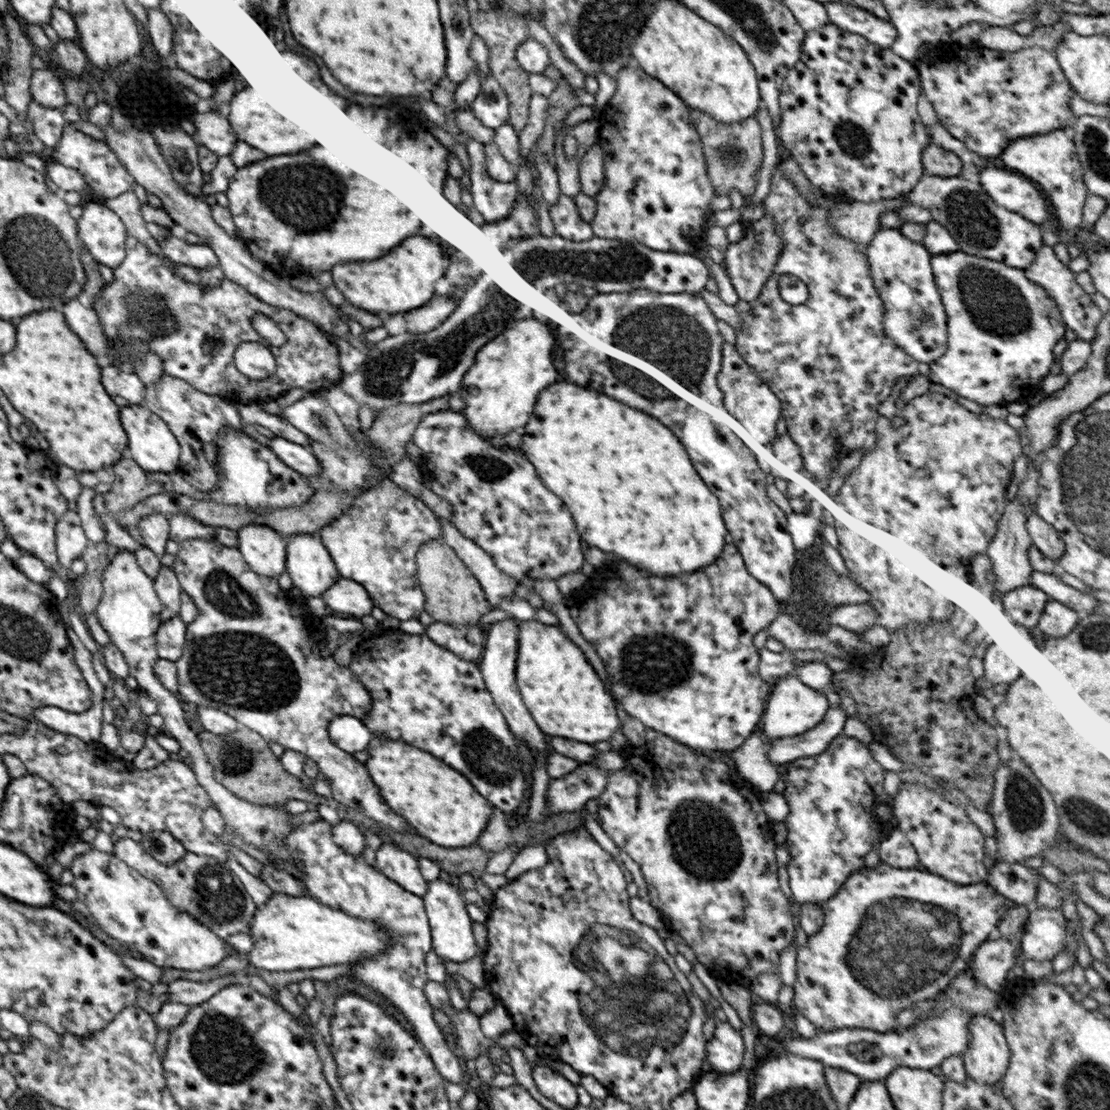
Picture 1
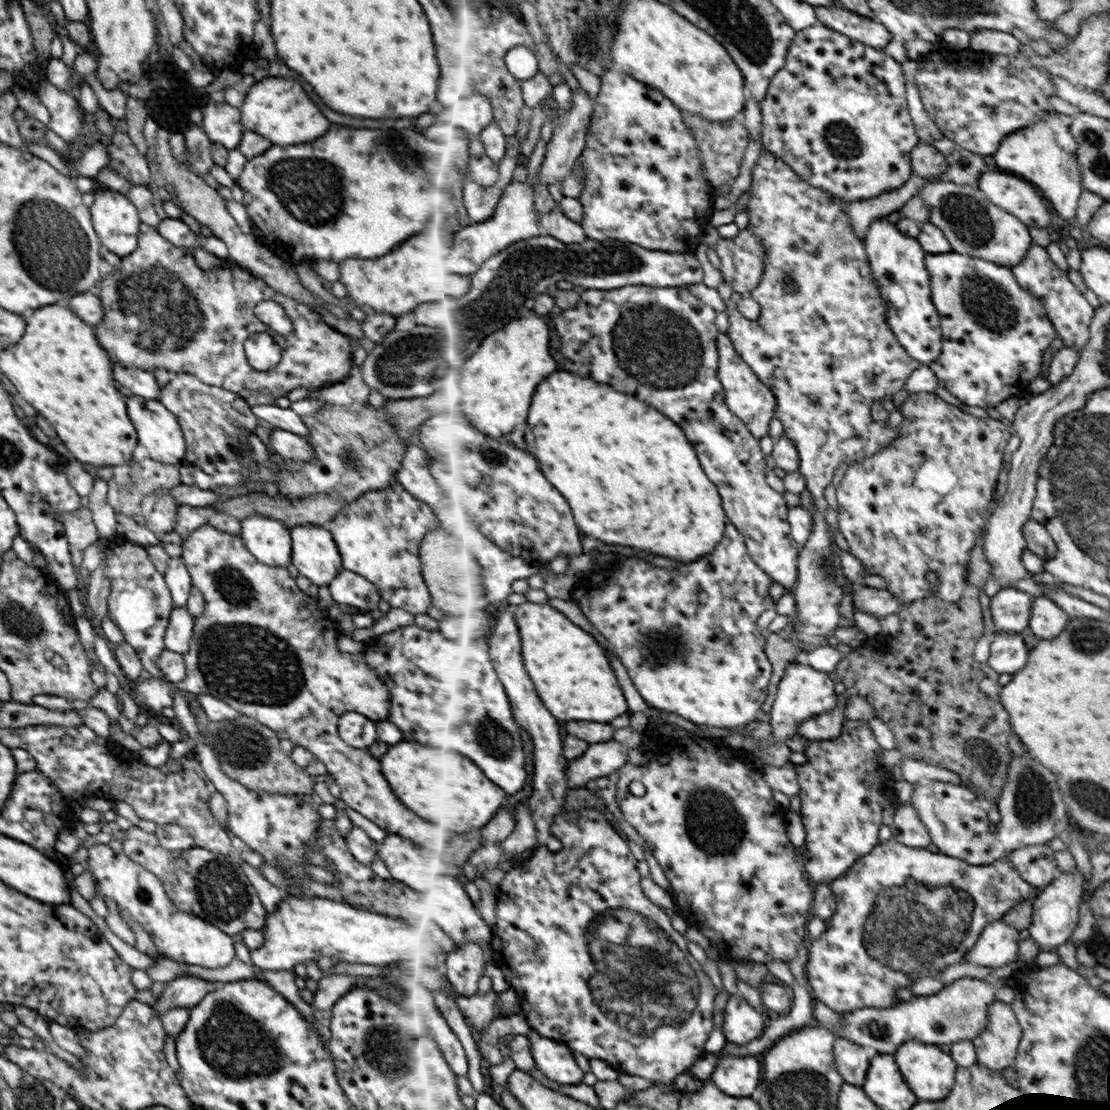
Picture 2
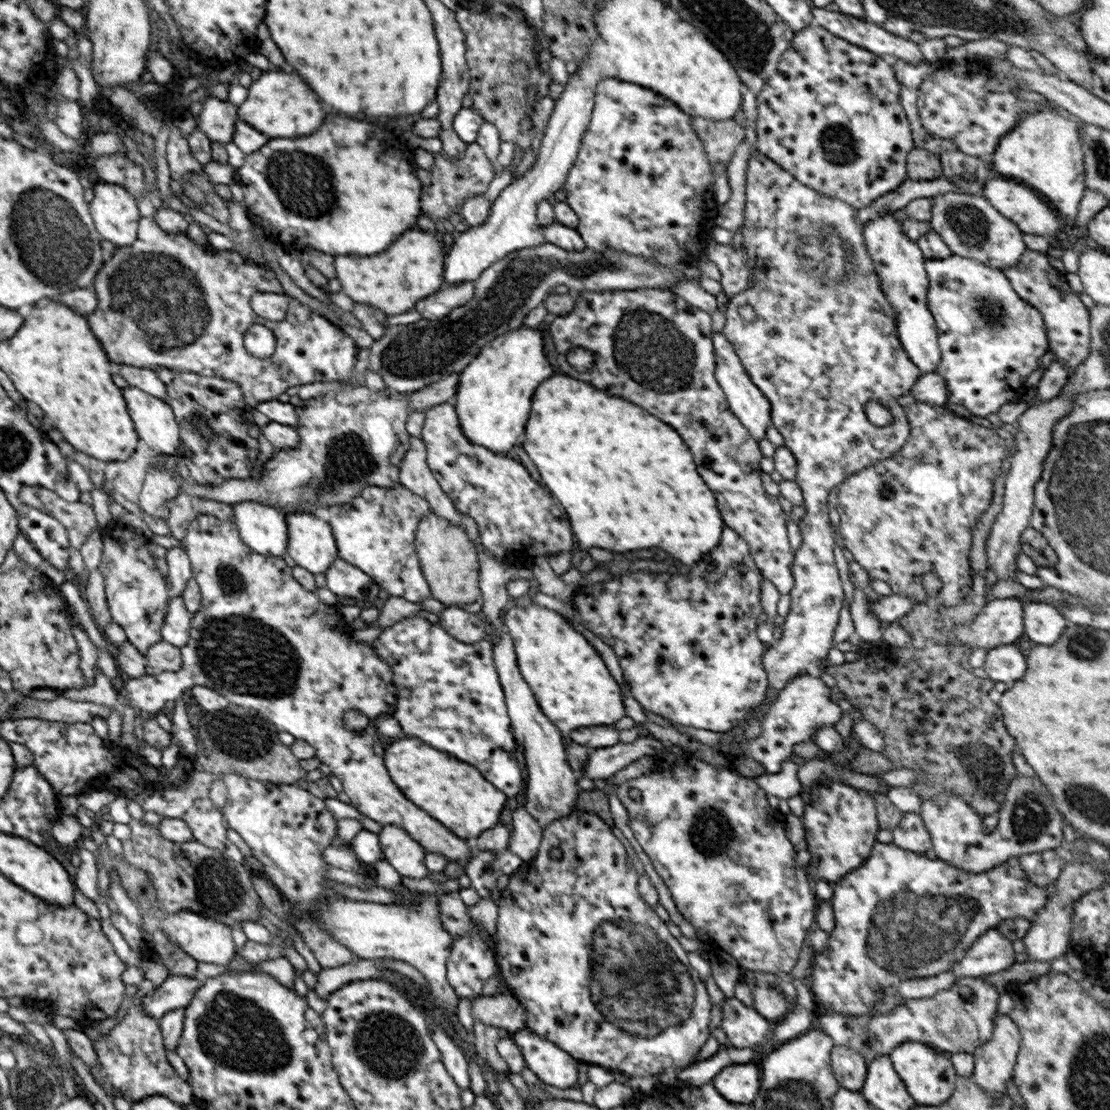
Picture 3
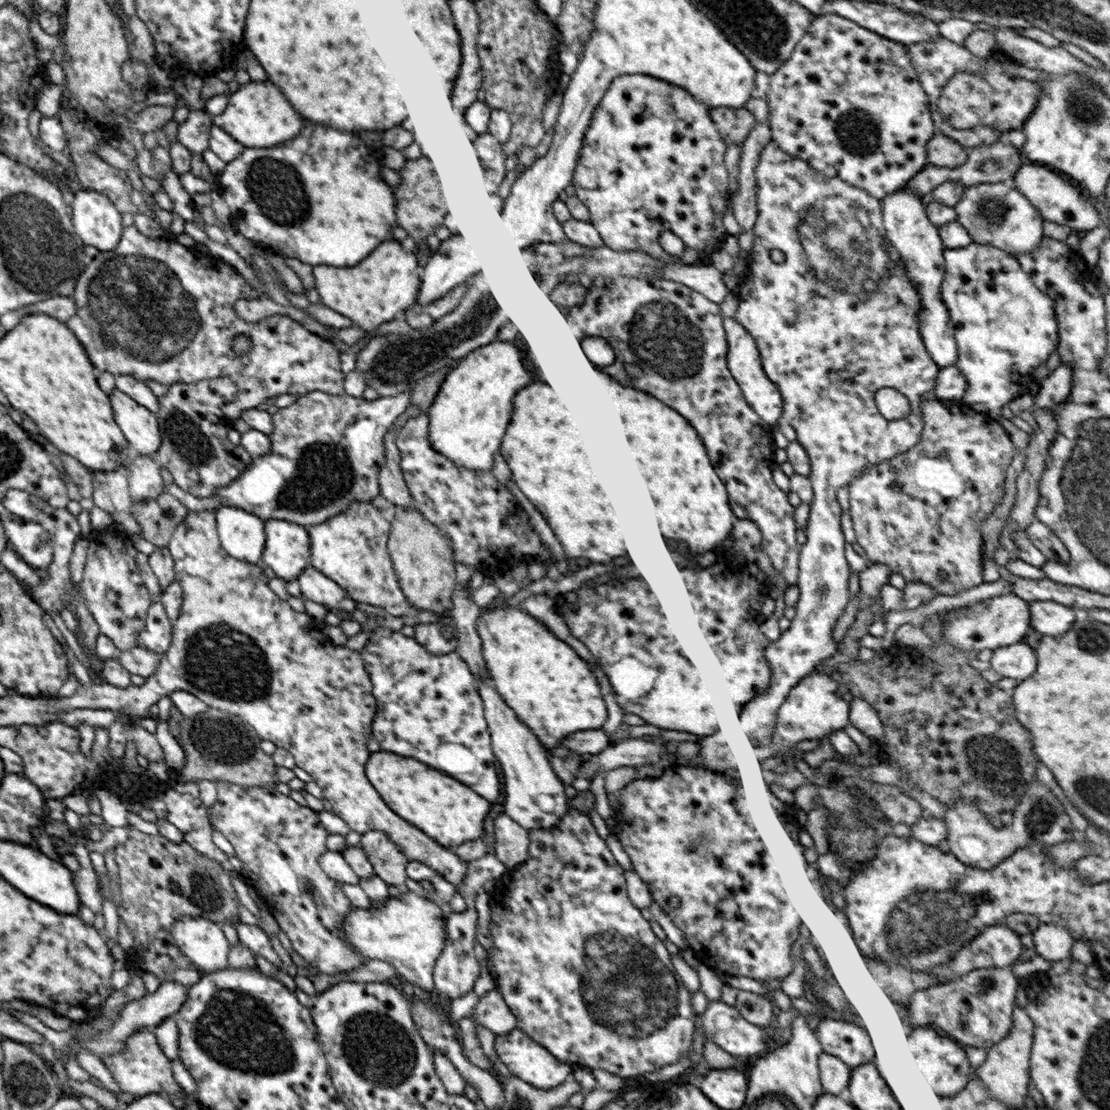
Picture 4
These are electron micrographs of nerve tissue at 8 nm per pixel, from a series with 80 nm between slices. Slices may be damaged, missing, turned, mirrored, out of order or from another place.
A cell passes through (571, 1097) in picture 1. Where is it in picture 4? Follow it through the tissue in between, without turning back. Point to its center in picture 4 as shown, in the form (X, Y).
(526, 1060)

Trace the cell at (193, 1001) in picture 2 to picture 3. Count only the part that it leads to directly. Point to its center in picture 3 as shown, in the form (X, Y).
(176, 994)

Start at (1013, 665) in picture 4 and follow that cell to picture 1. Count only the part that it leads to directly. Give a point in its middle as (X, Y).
(1002, 665)

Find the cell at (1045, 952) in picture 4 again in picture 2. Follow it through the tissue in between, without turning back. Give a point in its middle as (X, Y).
(1055, 913)

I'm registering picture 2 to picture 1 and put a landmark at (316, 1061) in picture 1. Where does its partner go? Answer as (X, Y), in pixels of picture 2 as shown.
(322, 1059)

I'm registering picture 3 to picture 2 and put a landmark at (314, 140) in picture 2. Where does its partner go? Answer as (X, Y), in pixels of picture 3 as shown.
(314, 134)

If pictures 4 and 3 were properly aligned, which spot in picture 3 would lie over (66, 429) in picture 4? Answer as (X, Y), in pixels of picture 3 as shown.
(78, 423)

